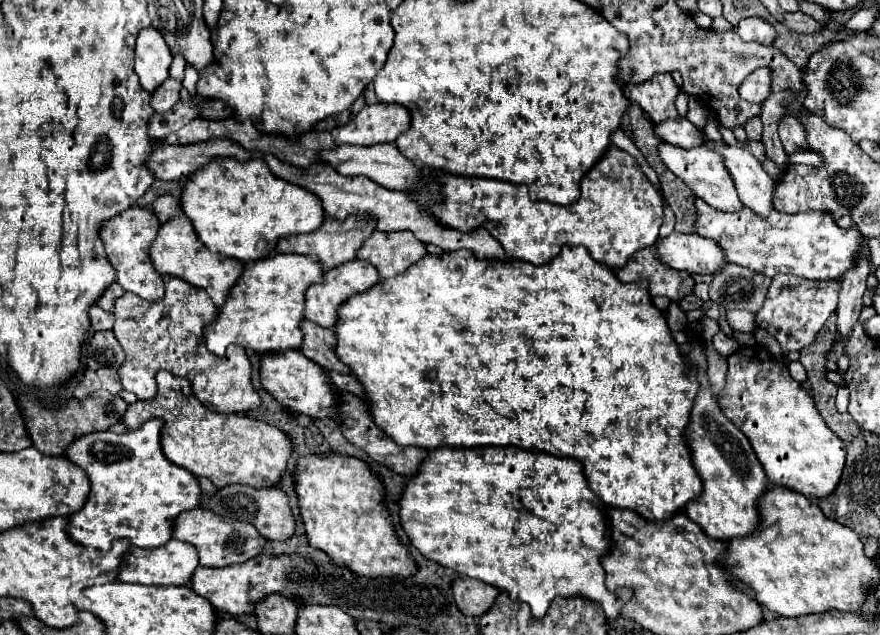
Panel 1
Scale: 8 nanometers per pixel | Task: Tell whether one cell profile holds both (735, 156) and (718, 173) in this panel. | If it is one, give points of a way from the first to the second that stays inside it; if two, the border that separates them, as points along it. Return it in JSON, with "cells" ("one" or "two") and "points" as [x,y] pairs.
{"cells":"two","points":[[704,146],[714,149],[725,160],[725,165],[727,165],[731,177],[733,177],[737,193],[740,195],[743,205]]}

